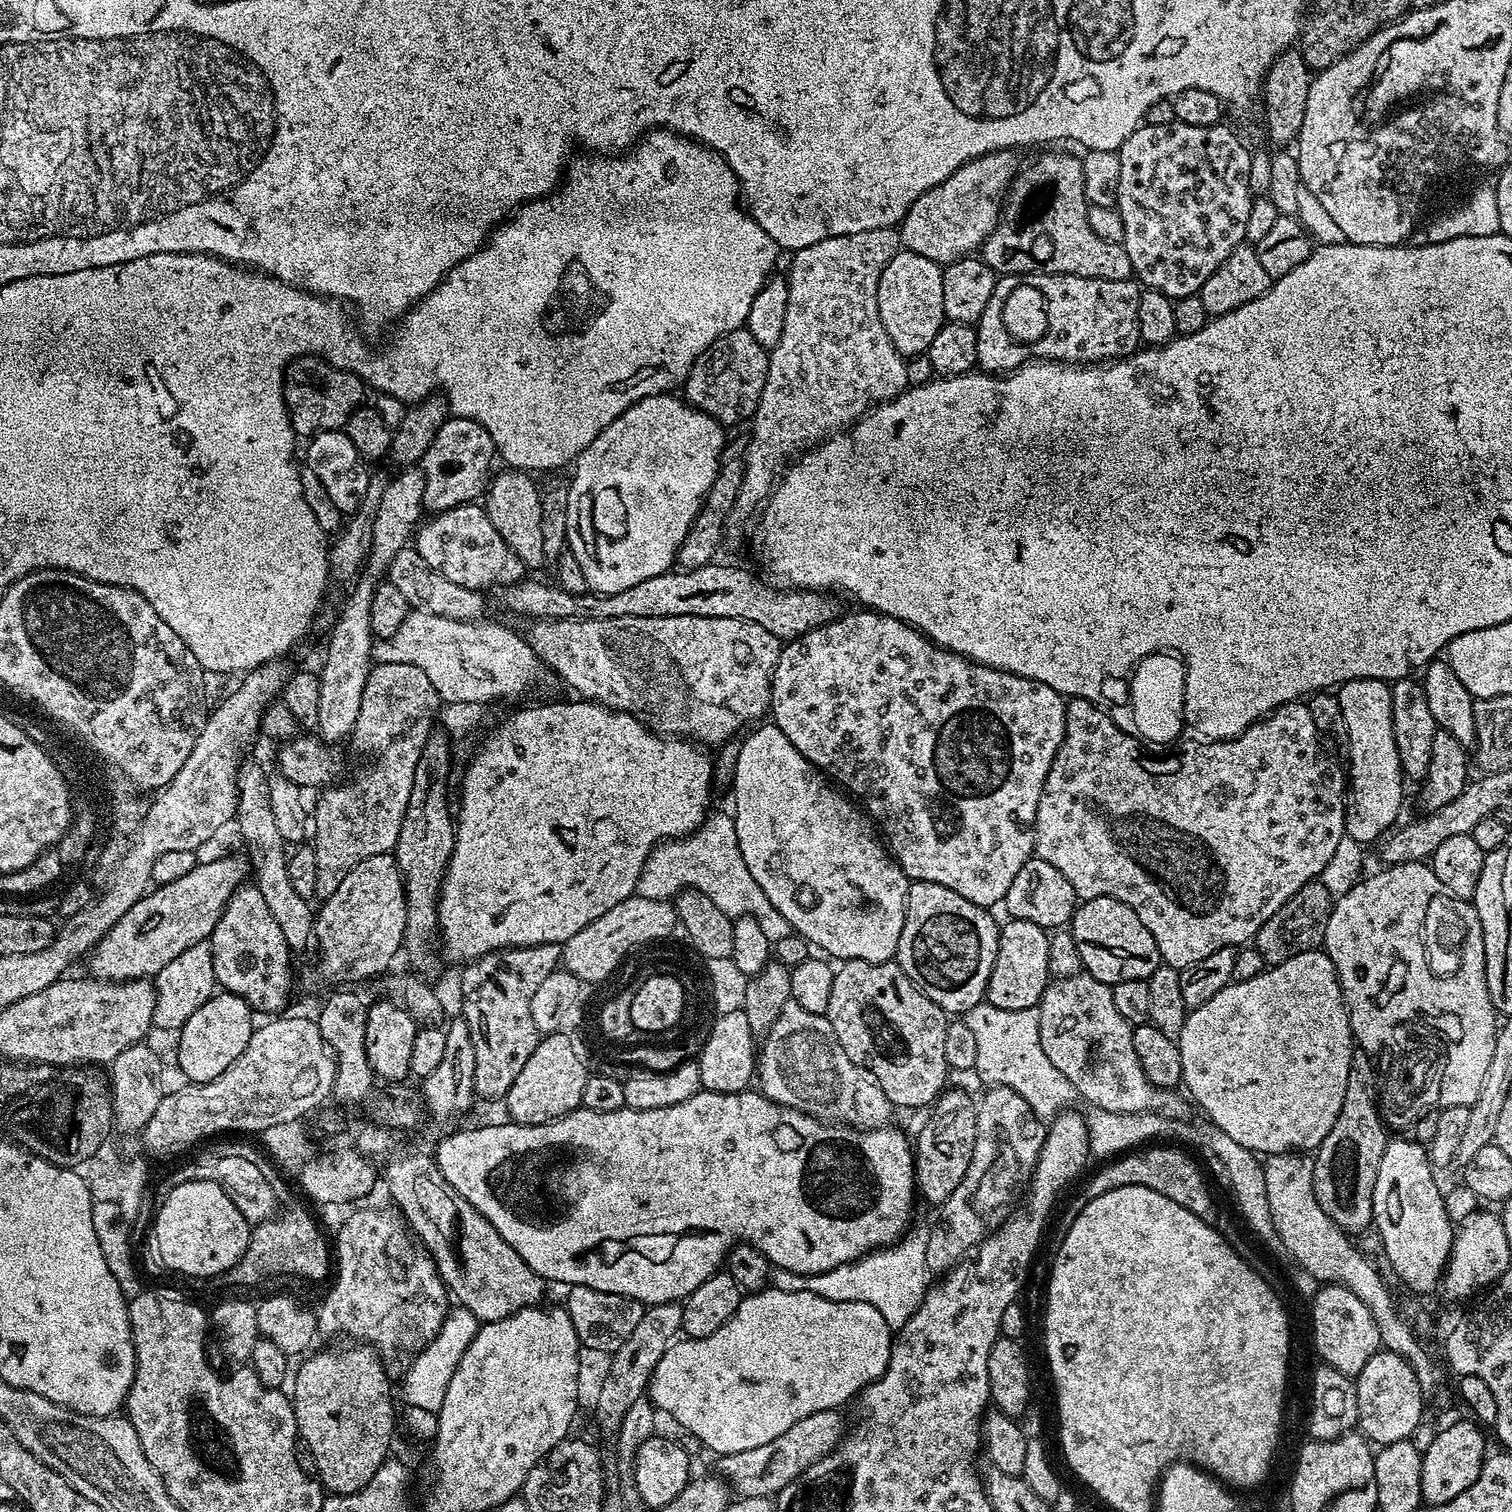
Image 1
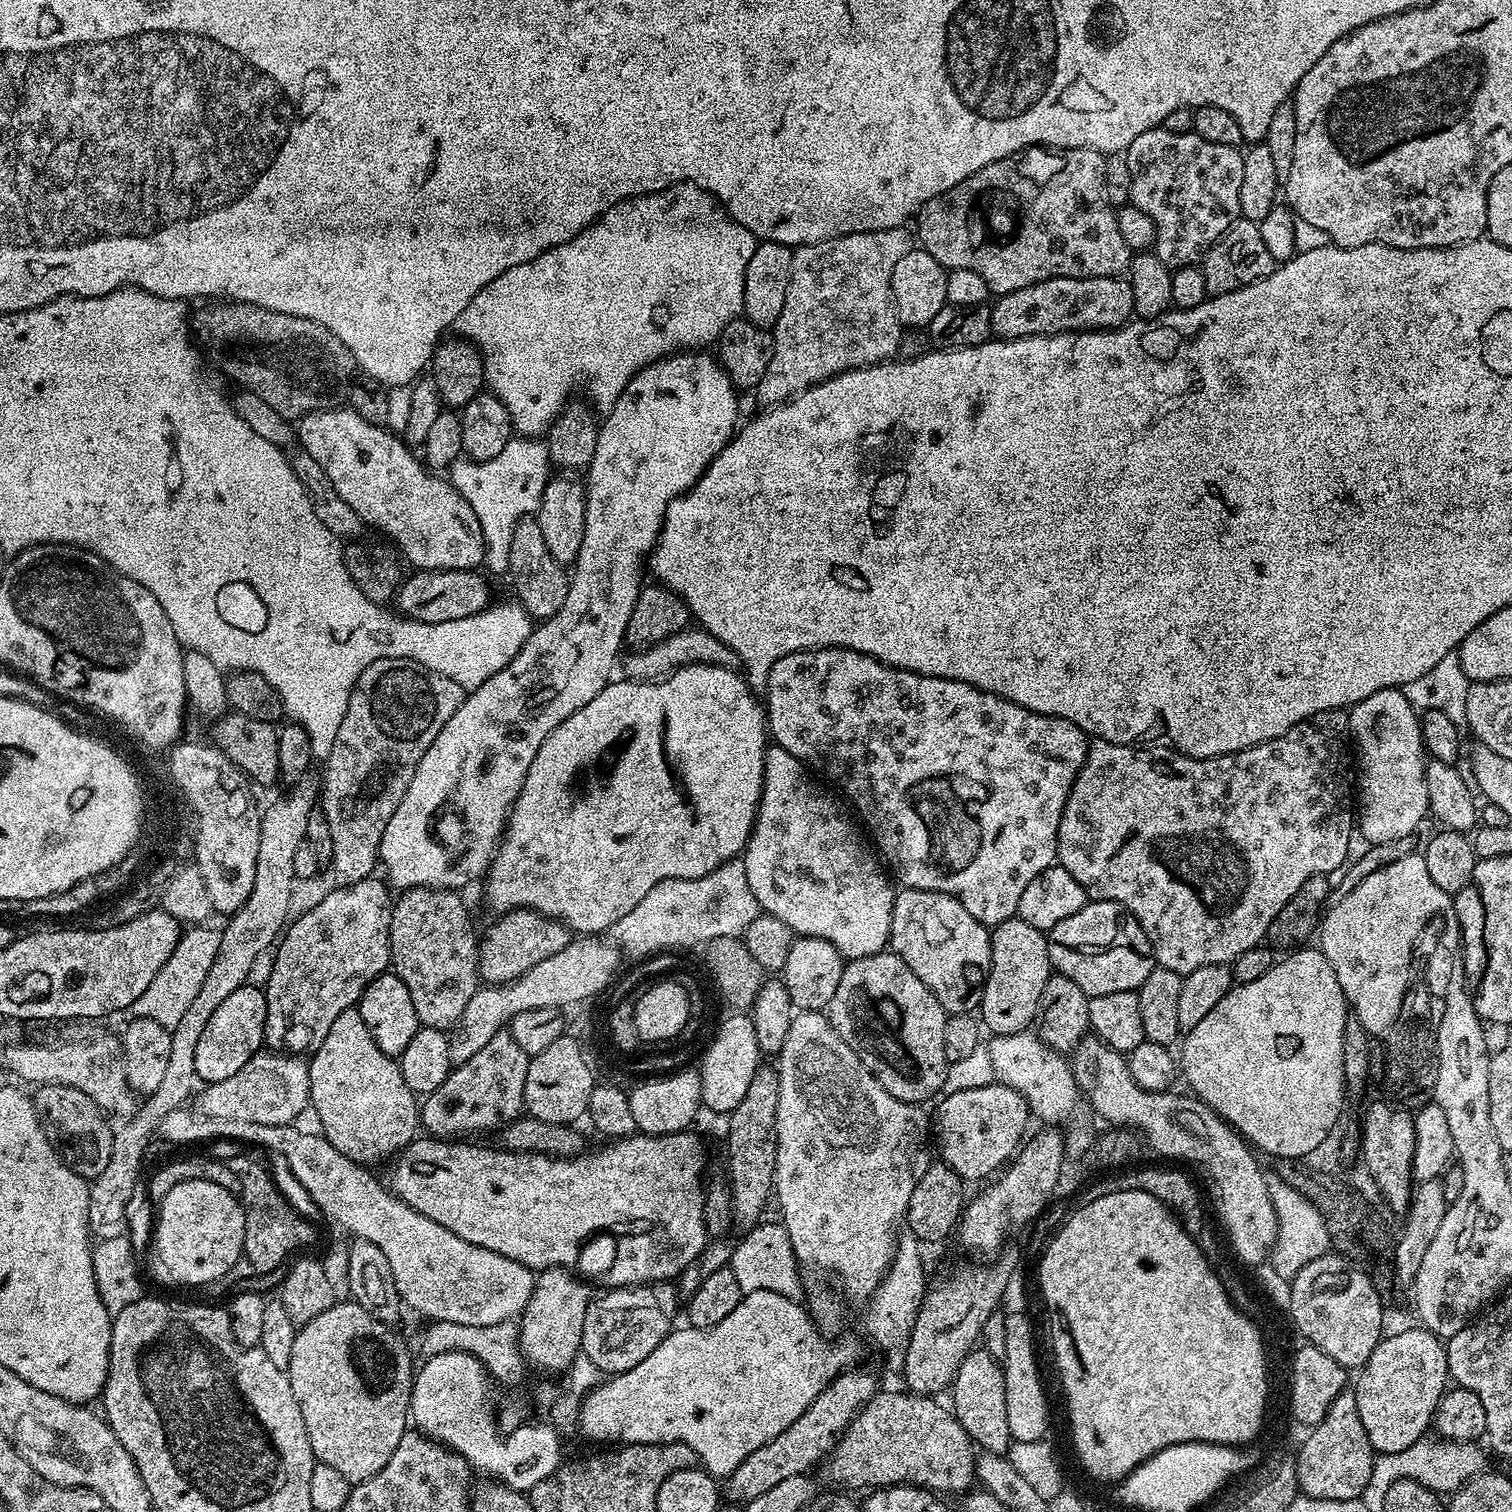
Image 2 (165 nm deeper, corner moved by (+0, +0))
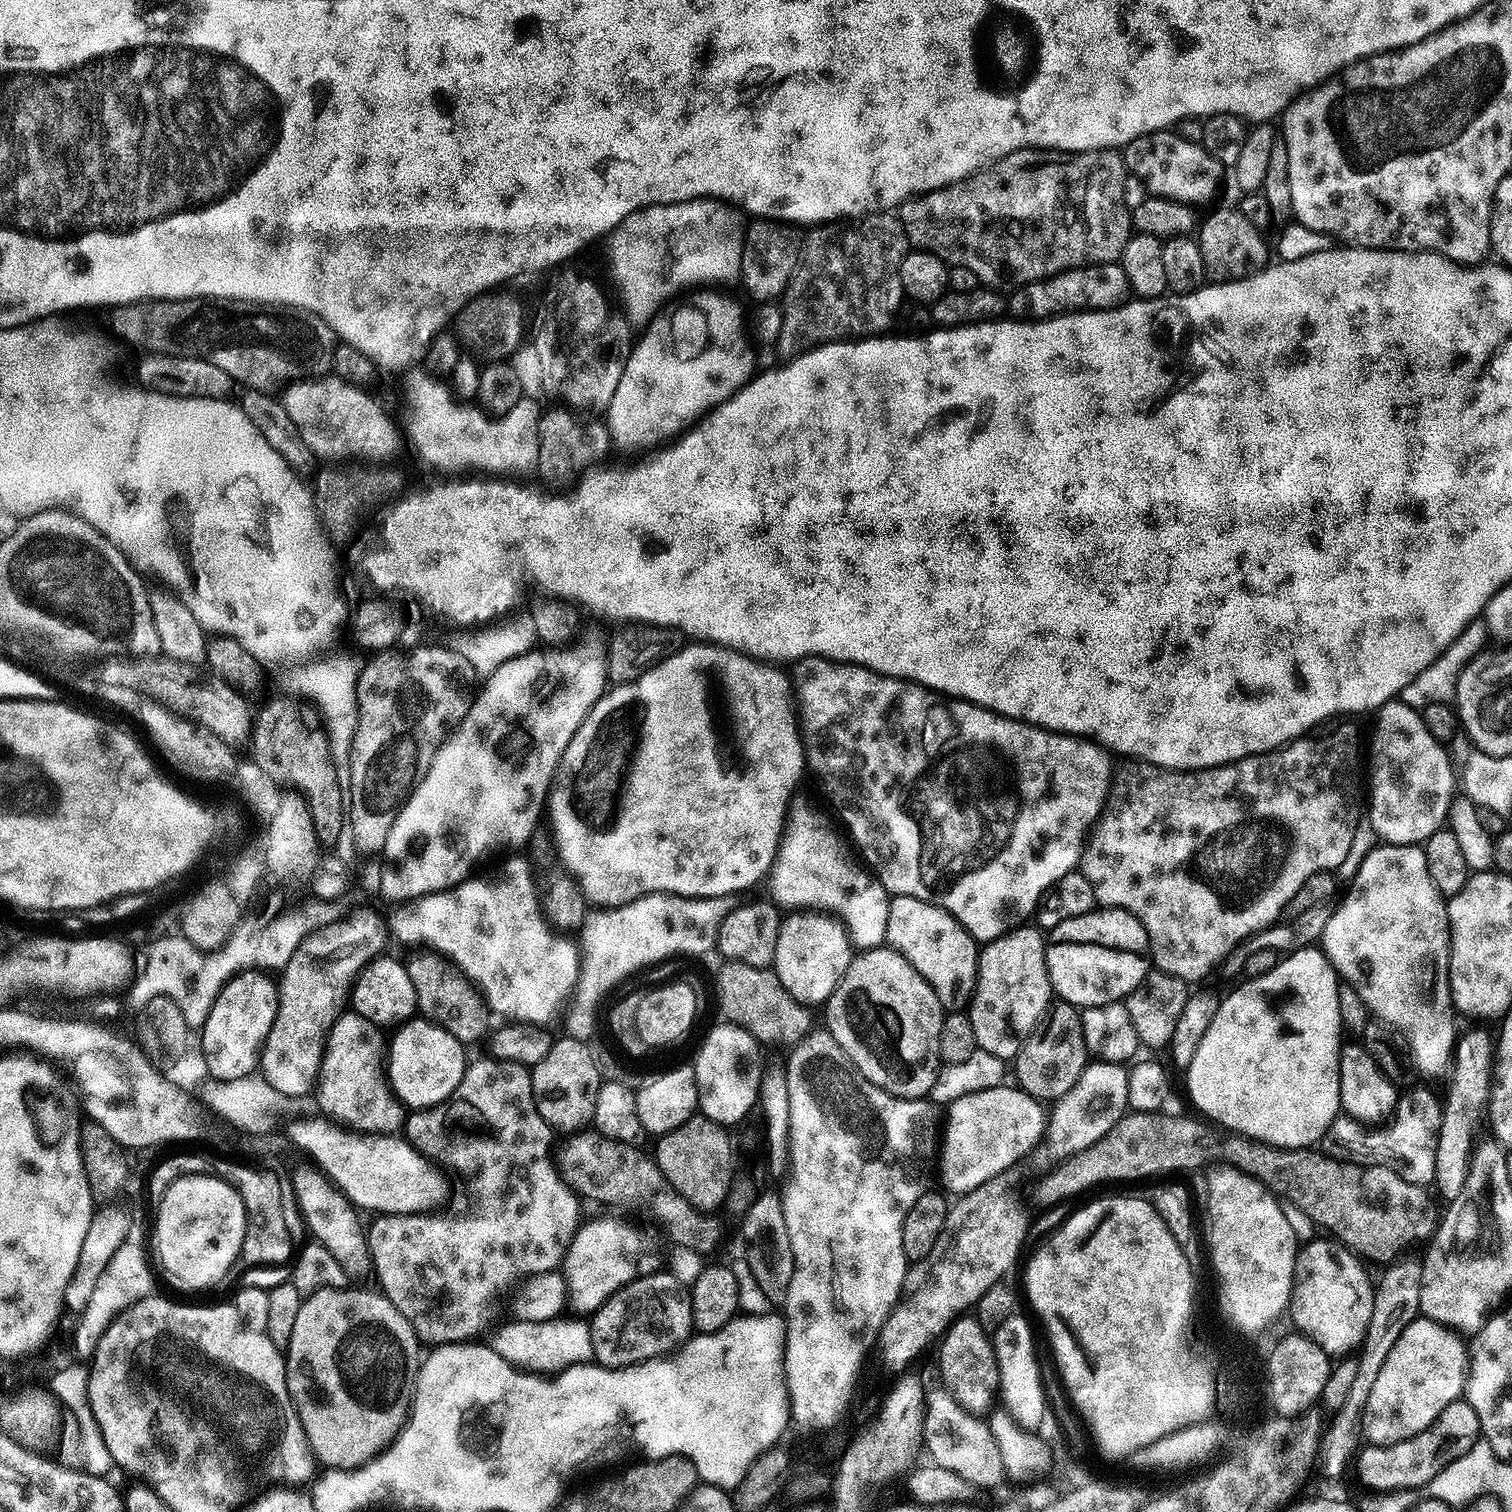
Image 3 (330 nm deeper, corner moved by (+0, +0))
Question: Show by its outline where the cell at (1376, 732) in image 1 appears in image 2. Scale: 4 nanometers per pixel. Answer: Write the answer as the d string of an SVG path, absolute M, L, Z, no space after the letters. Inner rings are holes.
M1387 688L1378 690L1378 694L1370 694L1370 698L1362 698L1362 702L1351 705L1348 714L1348 724L1352 727L1353 738L1356 739L1358 796L1360 792L1361 798L1364 799L1364 809L1361 812L1359 809L1358 812L1359 830L1365 834L1371 845L1413 835L1417 831L1415 828L1423 822L1424 816L1429 815L1424 769L1426 747L1417 710L1404 697L1401 689Z

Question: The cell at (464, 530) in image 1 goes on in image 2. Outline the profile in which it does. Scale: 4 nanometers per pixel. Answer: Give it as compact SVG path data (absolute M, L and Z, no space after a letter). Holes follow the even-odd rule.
M351 406L340 407L317 408L315 412L308 412L298 420L299 447L326 470L339 497L351 510L357 512L365 525L373 524L374 527L381 528L394 543L400 544L405 558L413 564L413 569L479 569L484 563L482 526L478 526L474 510L468 505L466 498L462 498L455 483L447 479L444 481L440 477L443 475L425 467L421 457L395 431L371 424Z

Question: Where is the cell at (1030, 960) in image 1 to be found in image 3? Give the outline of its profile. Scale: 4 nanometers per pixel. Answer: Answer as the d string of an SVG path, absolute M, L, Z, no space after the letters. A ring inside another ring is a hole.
M1021 926L1003 932L998 938L987 941L979 949L976 958L976 989L972 992L972 1002L966 1009L970 1026L974 1026L977 1048L994 1054L1002 1061L1015 1061L1028 1036L1039 1026L1054 1000L1052 983L1046 970L1046 936L1039 927Z

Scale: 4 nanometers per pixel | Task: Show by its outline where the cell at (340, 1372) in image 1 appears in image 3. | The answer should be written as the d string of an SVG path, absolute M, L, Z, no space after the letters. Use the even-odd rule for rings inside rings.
M349 1286L347 1288L323 1288L317 1292L307 1293L304 1296L302 1306L298 1310L298 1319L294 1322L294 1330L290 1333L290 1342L284 1357L284 1369L286 1370L288 1393L293 1406L296 1408L298 1418L302 1422L302 1430L306 1430L310 1450L325 1469L360 1468L376 1457L378 1453L383 1452L391 1443L408 1415L412 1399L412 1385L416 1382L416 1369L419 1368L421 1359L422 1345L416 1339L414 1330L401 1318L400 1311L387 1300L383 1292L379 1290L371 1292L368 1288Z

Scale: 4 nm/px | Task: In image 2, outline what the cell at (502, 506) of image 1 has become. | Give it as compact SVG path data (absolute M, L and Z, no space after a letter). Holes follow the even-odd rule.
M523 518L516 524L514 542L510 542L510 562L508 572L512 576L512 584L516 587L524 609L533 618L548 619L559 610L566 600L571 584L567 569L556 562L542 539L542 526L538 526L535 518Z

